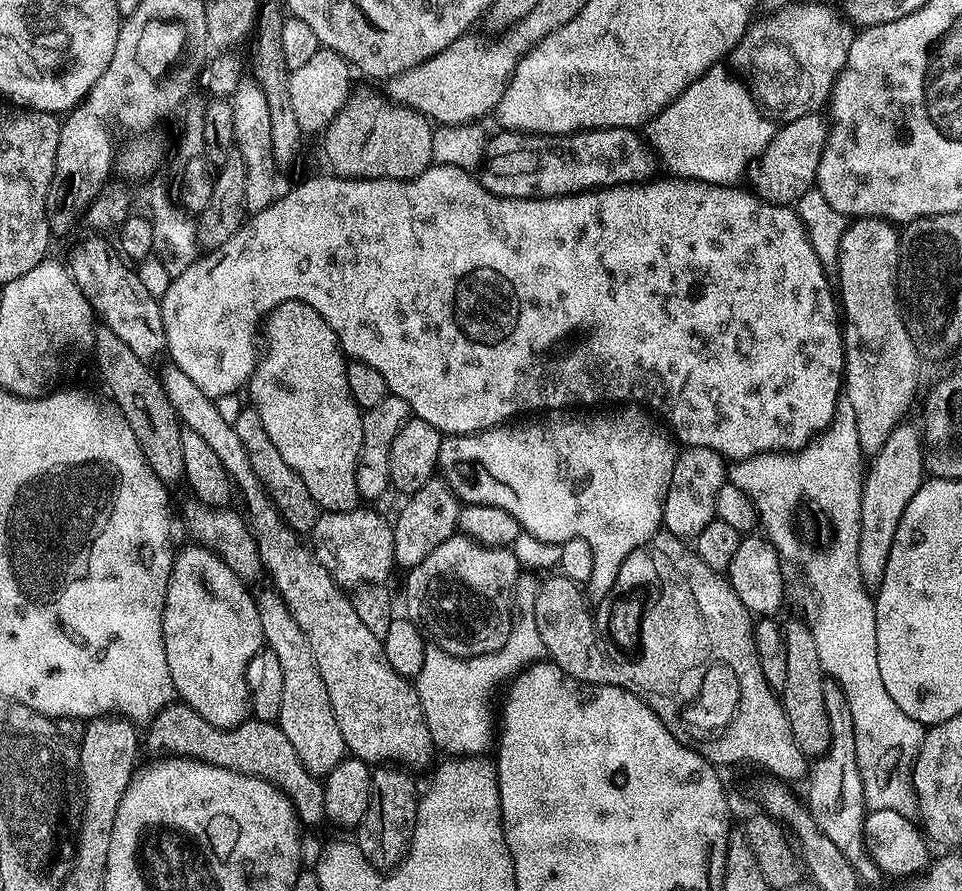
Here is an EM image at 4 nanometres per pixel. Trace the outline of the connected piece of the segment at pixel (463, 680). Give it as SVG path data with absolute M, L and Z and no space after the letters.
M512 624L516 627L516 640L506 638L506 642L496 651L491 652L490 654L482 654L481 656L452 656L449 652L444 652L440 648L435 646L429 646L426 650L426 658L422 658L422 670L414 678L414 683L416 686L416 693L420 699L420 705L424 711L424 717L426 718L426 726L430 730L432 735L432 743L437 749L440 748L447 754L449 757L455 758L457 756L478 756L484 753L487 753L493 747L494 744L494 720L492 724L492 695L496 692L496 687L499 684L507 685L509 682L516 679L529 664L535 664L537 662L543 661L545 659L546 653L544 650L544 643L542 640L532 640L532 624Z

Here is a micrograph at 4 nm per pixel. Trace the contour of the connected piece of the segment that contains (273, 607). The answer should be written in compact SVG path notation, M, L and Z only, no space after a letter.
M269 590L261 596L257 595L255 601L264 631L264 643L270 650L274 650L274 654L278 654L278 662L282 662L282 710L279 726L286 738L290 738L290 746L294 746L302 766L306 766L312 776L323 778L330 770L334 770L334 766L346 759L342 730L330 706L326 682L322 682L322 674L318 674L318 666L314 662L314 654L310 650L310 642L306 642L302 626L294 622L294 614L290 614L279 592Z

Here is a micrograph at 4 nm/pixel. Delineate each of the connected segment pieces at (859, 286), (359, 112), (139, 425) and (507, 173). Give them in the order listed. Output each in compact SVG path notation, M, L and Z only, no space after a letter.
M866 216L856 218L849 223L848 228L842 234L842 242L840 243L840 258L838 261L838 269L840 268L840 288L838 284L838 300L842 305L842 335L844 337L844 378L842 381L842 392L846 399L850 402L850 406L854 406L854 422L858 424L858 442L860 443L860 451L865 457L875 457L876 453L882 450L882 446L886 446L886 438L890 438L890 434L895 428L901 427L904 415L908 412L908 407L912 404L912 399L916 396L916 379L920 376L920 364L922 358L916 352L914 342L910 342L910 334L906 334L906 326L904 320L900 316L900 306L896 299L896 270L900 266L900 257L902 249L900 246L900 232L897 231L889 221L881 220L875 216Z
M349 95L341 110L322 133L324 152L333 173L357 180L412 180L432 167L431 138L434 131L428 117L393 102L387 95Z
M100 326L96 329L94 357L96 368L100 371L100 380L108 387L112 395L115 411L123 416L124 421L134 430L134 438L138 438L138 446L157 478L166 486L180 484L184 478L184 463L182 462L182 421L177 416L174 406L170 406L170 398L160 385L159 375L148 369L149 365L118 334L109 328Z
M591 128L588 132L571 132L569 136L538 136L530 132L514 132L511 130L500 130L497 133L496 137L493 135L487 141L484 163L478 169L480 185L486 190L490 190L490 194L495 196L518 198L519 200L549 200L555 196L576 196L579 192L590 192L598 188L616 188L620 184L643 184L651 181L657 175L656 164L658 168L658 157L656 153L644 136L639 131L631 128Z

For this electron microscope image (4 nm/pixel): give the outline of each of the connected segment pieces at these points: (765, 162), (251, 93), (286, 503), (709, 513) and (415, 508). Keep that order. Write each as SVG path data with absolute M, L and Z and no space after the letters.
M813 114L781 123L777 127L776 133L770 138L768 145L752 161L746 173L746 180L753 184L749 185L751 185L761 200L771 204L787 204L792 206L795 205L797 200L802 198L802 194L806 194L811 188L816 187L816 175L818 174L820 159L824 153L824 143L828 141L828 124L825 117L824 120L822 117L823 115Z
M242 78L231 94L234 110L234 152L242 158L246 170L245 209L249 213L266 210L275 200L281 200L286 183L280 178L274 162L274 146L270 143L270 110L266 110L266 94L257 80Z
M244 406L238 414L236 433L242 438L242 447L246 450L246 458L252 467L252 473L258 478L258 482L272 499L272 504L280 512L288 527L297 534L311 533L312 527L316 525L321 509L316 507L314 498L310 498L310 490L306 490L306 482L286 466L282 454L278 454L278 446L270 442L270 434L266 434L266 426L262 426L262 418L258 418L256 409L251 406Z
M685 447L676 457L676 465L672 471L672 480L668 484L668 493L664 496L663 527L670 534L681 538L694 538L711 520L716 519L716 495L718 490L726 483L726 460L709 448Z
M433 478L426 482L422 490L411 493L405 500L408 501L401 506L400 513L392 524L392 533L396 564L404 567L404 570L411 570L418 566L418 562L422 562L422 558L426 558L426 554L442 546L442 542L446 542L451 536L457 535L456 523L462 504L442 478Z

